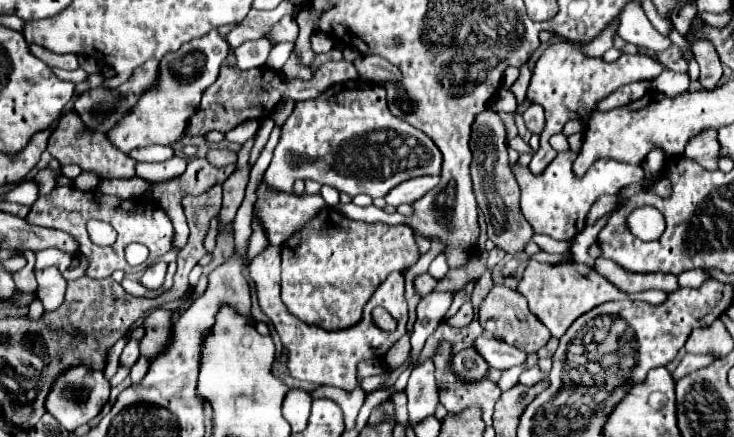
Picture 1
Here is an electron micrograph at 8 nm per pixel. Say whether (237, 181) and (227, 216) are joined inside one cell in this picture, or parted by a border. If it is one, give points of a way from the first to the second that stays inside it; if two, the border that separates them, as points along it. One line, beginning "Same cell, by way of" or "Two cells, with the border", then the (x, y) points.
Same cell, by way of (236, 199)

